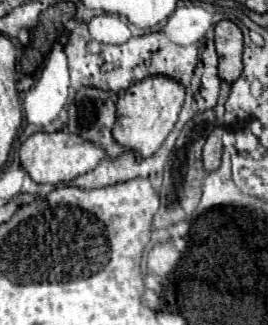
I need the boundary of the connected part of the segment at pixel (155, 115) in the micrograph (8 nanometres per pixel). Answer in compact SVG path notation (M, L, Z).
M158 75L158 77L146 77L142 79L142 83L134 83L134 87L130 87L116 101L116 123L112 129L114 141L124 149L128 149L130 153L134 153L138 161L150 157L154 151L158 151L158 147L172 131L182 103L184 103L184 91L182 85L174 79Z

